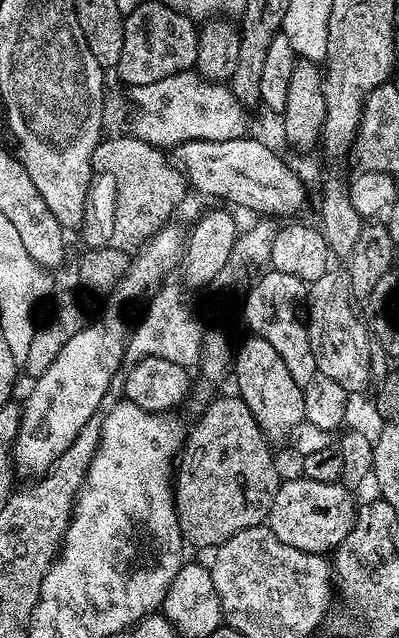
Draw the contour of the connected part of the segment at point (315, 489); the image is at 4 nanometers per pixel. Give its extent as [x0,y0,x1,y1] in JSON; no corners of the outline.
[266,474,358,553]

